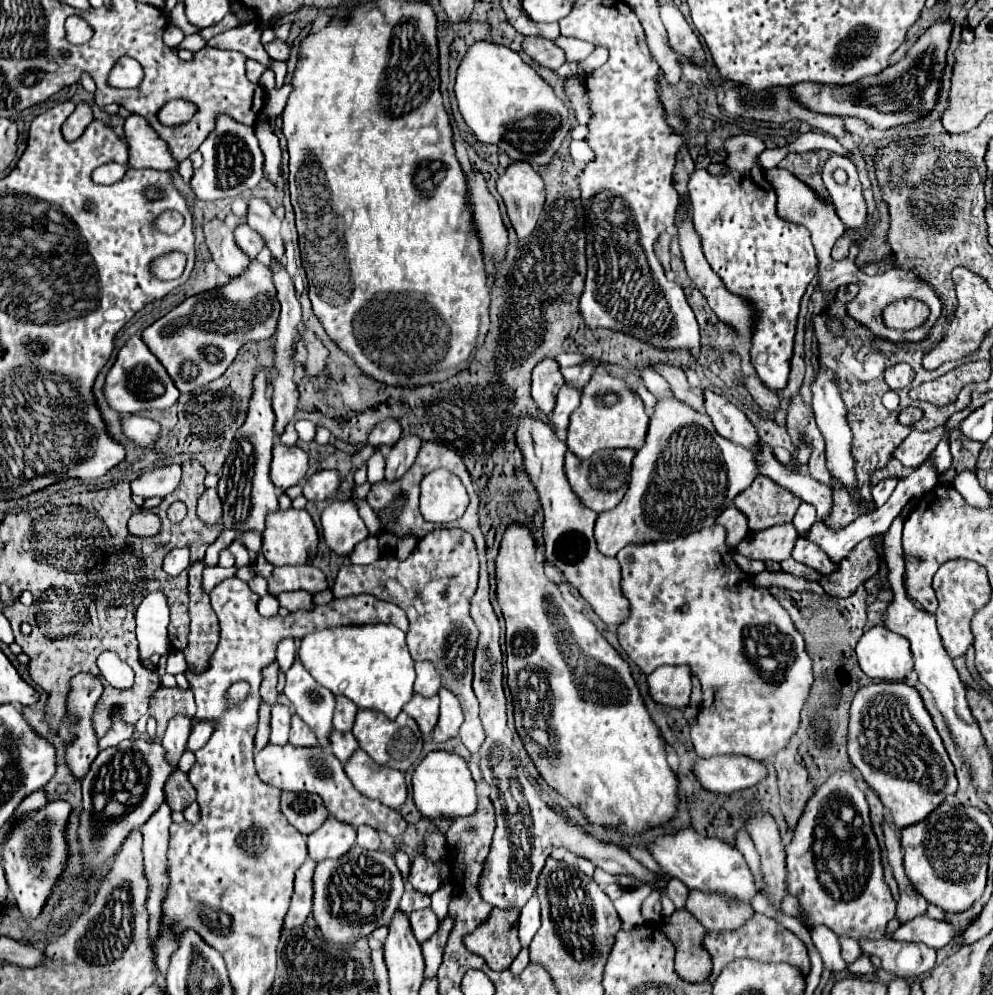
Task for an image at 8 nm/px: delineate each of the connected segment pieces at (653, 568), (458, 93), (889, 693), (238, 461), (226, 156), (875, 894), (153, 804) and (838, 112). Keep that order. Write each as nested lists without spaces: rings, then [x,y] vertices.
[[[711,525],[705,529],[699,529],[695,533],[689,533],[687,537],[679,537],[675,541],[649,541],[643,545],[629,545],[627,549],[619,551],[619,563],[621,563],[621,591],[623,597],[629,601],[629,617],[617,627],[617,637],[629,659],[643,671],[643,673],[653,673],[661,665],[683,665],[687,663],[693,671],[693,675],[701,681],[703,685],[703,705],[699,711],[697,723],[691,727],[691,741],[699,757],[715,757],[715,755],[745,755],[753,757],[755,761],[765,761],[767,757],[777,755],[783,751],[795,731],[801,725],[801,711],[805,707],[805,701],[809,697],[811,685],[813,685],[813,661],[805,651],[803,635],[795,629],[789,613],[779,605],[779,601],[771,595],[767,587],[757,587],[753,583],[753,573],[743,571],[735,563],[735,553],[737,549],[727,545],[727,531],[723,525]]]
[[[475,41],[465,51],[457,69],[455,97],[465,123],[479,141],[493,143],[513,161],[527,161],[535,169],[551,161],[571,131],[567,105],[515,51],[497,43]]]
[[[873,683],[861,687],[851,703],[847,751],[861,777],[891,811],[899,829],[923,821],[947,795],[957,791],[953,763],[915,687]]]
[[[261,367],[253,377],[253,395],[249,399],[247,419],[241,429],[235,433],[231,451],[223,465],[223,475],[219,479],[219,497],[223,503],[223,527],[235,529],[237,533],[257,529],[263,531],[265,517],[271,511],[277,511],[277,489],[269,477],[271,449],[275,439],[275,413],[271,399],[267,397],[267,371]]]
[[[219,113],[215,129],[199,147],[203,155],[203,165],[195,171],[191,179],[191,189],[203,201],[215,201],[225,197],[241,195],[247,189],[253,189],[263,179],[263,153],[259,149],[253,127],[239,125],[233,117]]]
[[[835,771],[825,785],[819,785],[813,797],[807,801],[803,815],[799,817],[791,843],[785,845],[787,863],[787,893],[797,897],[801,921],[805,925],[825,925],[837,933],[837,937],[861,939],[881,939],[885,935],[887,923],[895,917],[897,901],[883,875],[881,849],[871,827],[869,805],[865,793],[859,789],[857,779],[849,771]]]
[[[127,739],[121,741],[115,747],[103,749],[97,759],[91,763],[91,771],[87,771],[83,779],[83,809],[81,809],[81,827],[79,827],[79,837],[81,837],[81,847],[85,853],[85,863],[89,867],[101,865],[107,859],[115,855],[115,851],[123,845],[125,837],[129,835],[131,829],[141,827],[155,809],[159,809],[159,801],[163,801],[163,785],[169,777],[167,769],[167,759],[163,757],[163,745],[155,739]]]
[[[941,17],[917,39],[917,43],[909,49],[909,53],[899,63],[887,67],[879,75],[865,77],[855,85],[847,85],[847,87],[799,83],[789,87],[789,91],[799,105],[815,113],[835,115],[835,117],[857,117],[881,131],[887,131],[899,125],[909,125],[913,121],[927,117],[937,105],[941,79],[947,65],[951,33],[953,33],[951,19]]]

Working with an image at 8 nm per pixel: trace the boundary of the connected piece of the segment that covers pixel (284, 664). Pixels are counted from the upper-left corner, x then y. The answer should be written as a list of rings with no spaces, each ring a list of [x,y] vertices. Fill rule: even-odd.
[[[283,639],[283,641],[279,641],[279,645],[277,645],[277,663],[279,663],[279,667],[283,669],[283,671],[287,671],[289,667],[291,667],[291,663],[295,661],[295,643],[293,643],[293,639]]]

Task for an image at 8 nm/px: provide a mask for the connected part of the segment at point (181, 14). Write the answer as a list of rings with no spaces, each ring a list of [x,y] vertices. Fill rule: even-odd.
[[[177,3],[177,7],[167,15],[169,17],[169,23],[173,23],[173,25],[177,25],[177,27],[181,27],[183,31],[185,31],[185,35],[197,35],[201,29],[199,27],[195,27],[195,25],[191,25],[189,21],[187,21],[187,17],[185,17],[185,7],[183,7],[183,3]]]

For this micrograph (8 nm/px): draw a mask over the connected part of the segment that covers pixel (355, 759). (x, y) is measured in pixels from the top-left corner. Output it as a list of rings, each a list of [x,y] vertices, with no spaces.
[[[357,749],[343,767],[355,789],[365,797],[379,799],[391,809],[399,809],[405,803],[407,787],[401,771],[375,763],[363,749]]]

